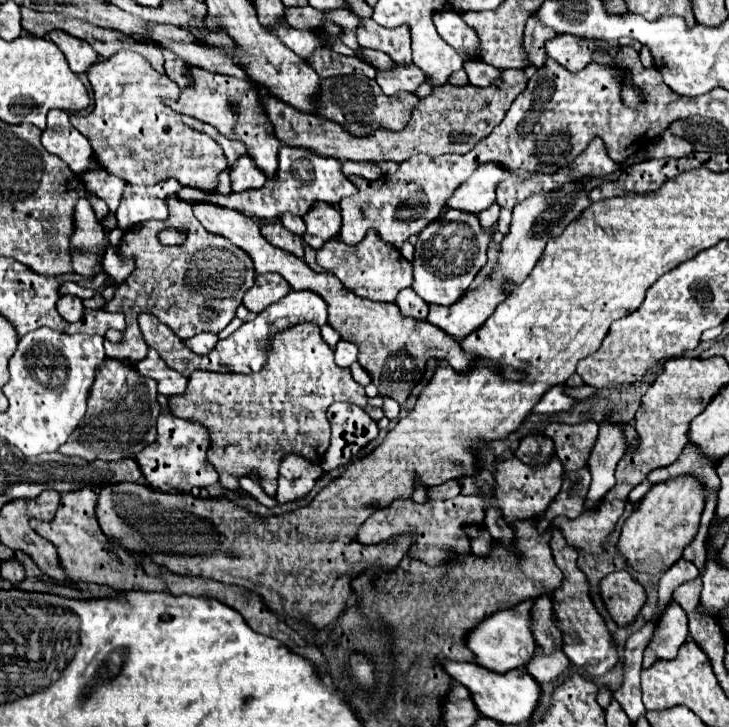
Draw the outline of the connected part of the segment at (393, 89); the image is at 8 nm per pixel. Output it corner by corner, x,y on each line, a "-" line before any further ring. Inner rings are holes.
395,66
391,72
379,72
377,84
387,96
397,92
415,92
423,84
423,72
417,66

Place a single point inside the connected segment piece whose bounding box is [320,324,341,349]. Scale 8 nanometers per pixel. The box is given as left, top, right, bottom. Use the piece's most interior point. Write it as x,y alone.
330,336

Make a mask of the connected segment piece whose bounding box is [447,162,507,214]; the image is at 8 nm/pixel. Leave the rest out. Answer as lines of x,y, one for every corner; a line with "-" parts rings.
487,162
481,164
461,188
451,196
447,208
467,210
467,212
481,212
489,208
489,204
495,202
495,188
501,182
501,178
507,174
507,170
499,162

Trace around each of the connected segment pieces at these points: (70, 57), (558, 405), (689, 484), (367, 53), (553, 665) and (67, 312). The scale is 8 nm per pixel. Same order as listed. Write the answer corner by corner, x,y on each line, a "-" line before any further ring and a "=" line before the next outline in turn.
53,30
53,32
49,32
47,38
61,48
61,52
65,54
71,70
77,72
77,74
87,72
87,68
99,60
97,52
93,52
93,48
89,48
89,44
85,44
85,40
69,36
67,32
=
559,384
559,386
551,386
543,398
539,400
539,404
535,406
535,412
543,412
543,414
549,414
549,412
561,412
561,410
571,410
577,400
569,394
565,394
569,390
567,384
=
693,474
669,478
653,484
643,500
635,506
633,514
625,520
621,538
617,542
619,552
627,558
629,566
637,572
659,574
667,570
677,558
683,556
685,546
693,542
699,532
699,520
705,510
705,486
=
361,48
361,54
363,54
363,58
365,58
367,62
371,62
371,66
383,71
391,70
394,65
394,62
390,56
381,51
=
553,652
533,656
533,660
527,664
527,670
537,678
537,682
555,682
559,676
563,676
563,672
567,672
569,666
571,662
563,652
=
67,294
67,296
61,296
61,298
59,298
57,310
59,310
59,314
61,314
67,322
77,322
77,320
83,316
83,310
85,310
85,308
83,308
81,298

